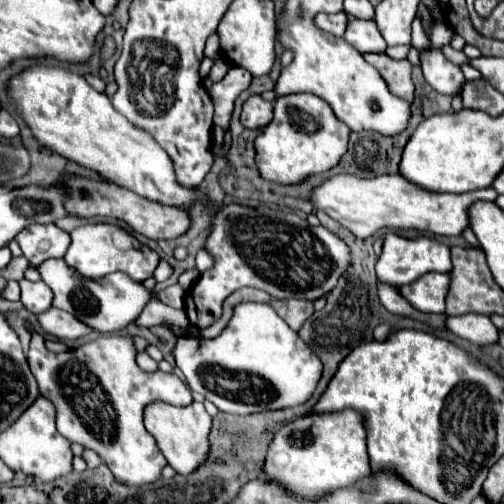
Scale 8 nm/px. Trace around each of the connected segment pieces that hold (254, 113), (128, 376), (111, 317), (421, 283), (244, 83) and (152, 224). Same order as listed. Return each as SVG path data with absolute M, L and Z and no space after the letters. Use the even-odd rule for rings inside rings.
M251 96L243 102L241 110L241 124L249 130L257 130L267 126L273 118L273 104L265 102L261 96Z
M33 336L31 340L31 350L29 350L29 366L31 366L31 372L39 384L39 392L41 396L49 398L55 406L57 406L57 430L69 438L71 442L79 442L83 444L85 448L91 448L95 450L103 462L111 468L111 472L115 474L115 478L121 482L121 484L129 484L129 486L143 486L143 484L149 484L149 482L155 482L157 478L161 478L161 468L167 464L161 456L161 450L157 448L153 436L145 430L143 426L143 408L155 400L161 400L161 398L167 398L169 404L175 404L175 406L187 406L193 402L193 396L191 396L191 390L179 380L177 374L167 374L167 372L143 372L137 362L135 362L135 348L133 348L133 342L129 336L101 336L103 338L103 346L99 344L93 344L95 350L93 354L77 354L77 352L67 352L67 354L53 354L45 348L45 340L43 336ZM87 364L105 364L105 372L103 374L85 374L83 376L83 366L87 368Z
M49 258L37 270L41 274L41 280L55 294L53 306L73 314L75 318L79 318L81 322L85 322L97 332L123 330L127 324L139 318L139 314L151 302L153 296L171 308L183 308L185 290L181 290L179 284L173 284L161 292L155 292L155 290L147 290L143 284L137 284L135 280L129 280L129 276L125 276L123 272L113 272L109 276L103 276L101 280L89 280L81 276L79 272L73 272L73 268L69 268L69 264L65 264L63 258Z
M429 272L412 284L399 287L401 295L421 312L444 312L450 276Z
M233 65L221 82L213 84L213 88L211 88L211 100L215 104L213 122L217 126L227 128L235 98L251 84L251 78L253 76L249 76L249 72L245 72L245 69Z
M69 178L69 198L65 202L65 208L69 210L69 214L75 216L111 216L111 218L119 218L125 220L135 232L153 238L153 240L163 240L163 238L179 238L183 236L189 226L191 226L191 214L185 212L185 208L173 208L173 206L163 206L157 204L153 200L147 200L139 194L135 194L129 188L117 186L113 182L87 182L87 180L75 180Z

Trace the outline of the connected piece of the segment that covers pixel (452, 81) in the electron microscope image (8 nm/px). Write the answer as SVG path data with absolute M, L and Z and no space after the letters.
M437 48L421 52L421 70L427 84L445 96L457 96L463 92L465 76L457 64L451 64Z

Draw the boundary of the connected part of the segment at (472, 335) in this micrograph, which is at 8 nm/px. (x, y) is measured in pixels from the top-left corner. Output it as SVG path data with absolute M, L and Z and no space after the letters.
M465 314L465 316L453 316L447 320L447 328L477 344L477 346L487 346L497 342L497 328L493 326L491 320L487 320L487 316L479 316L479 314Z

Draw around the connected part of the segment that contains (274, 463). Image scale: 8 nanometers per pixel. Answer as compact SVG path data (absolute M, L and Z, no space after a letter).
M355 410L311 414L283 424L265 458L263 476L275 480L293 500L321 500L337 488L351 488L369 476L363 420Z

